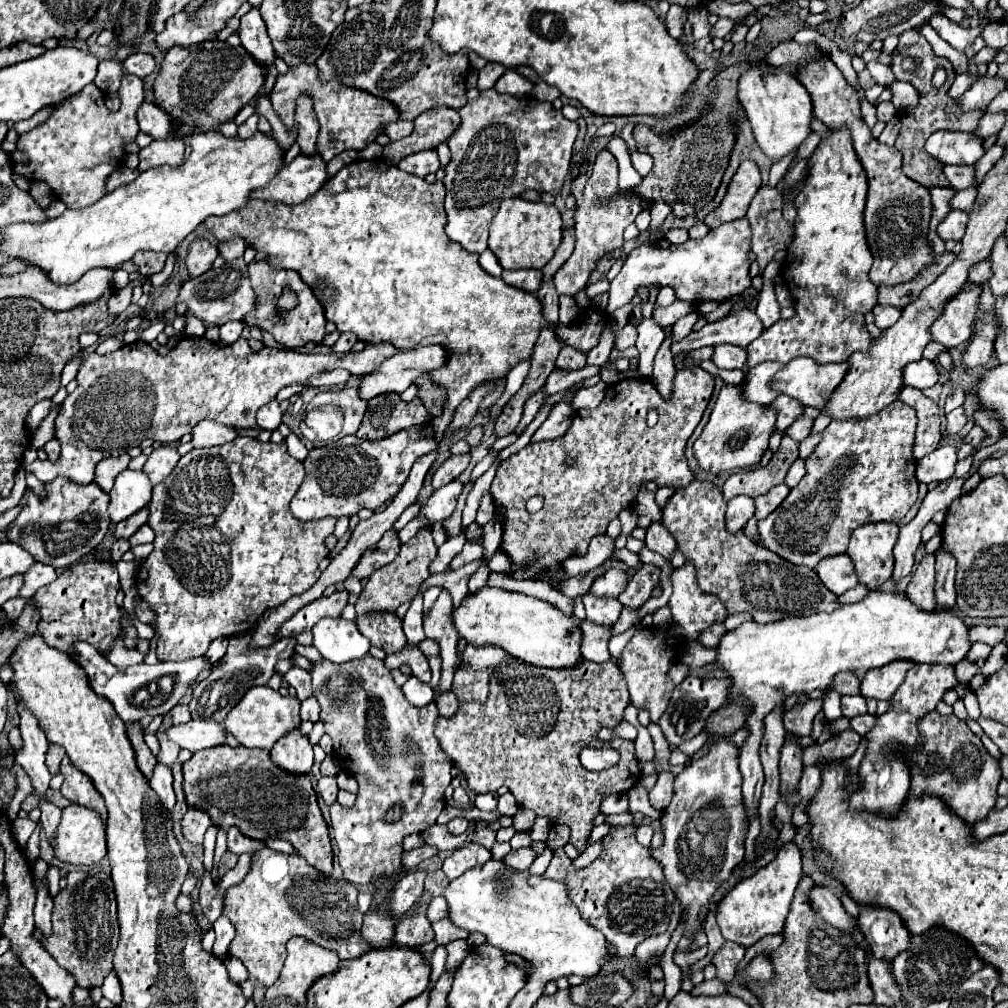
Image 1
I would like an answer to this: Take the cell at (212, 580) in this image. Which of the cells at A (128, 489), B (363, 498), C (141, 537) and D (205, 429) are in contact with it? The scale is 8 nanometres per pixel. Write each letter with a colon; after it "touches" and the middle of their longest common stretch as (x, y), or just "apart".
A: touches (151, 496)
B: touches (294, 495)
C: touches (153, 530)
D: touches (216, 445)

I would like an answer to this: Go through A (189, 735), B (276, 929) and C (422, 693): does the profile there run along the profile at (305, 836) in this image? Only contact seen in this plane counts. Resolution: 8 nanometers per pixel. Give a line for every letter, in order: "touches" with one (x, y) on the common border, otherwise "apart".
A: touches (208, 747)
B: touches (311, 865)
C: apart

